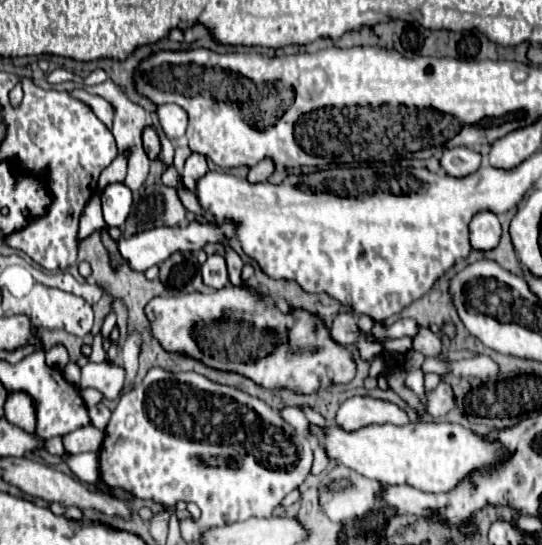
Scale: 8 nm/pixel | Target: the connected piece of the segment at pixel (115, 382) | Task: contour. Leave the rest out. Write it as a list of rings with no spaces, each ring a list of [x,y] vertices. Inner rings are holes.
[[[117,360],[87,362],[81,368],[81,388],[95,388],[105,400],[117,400],[125,382],[125,368]]]

